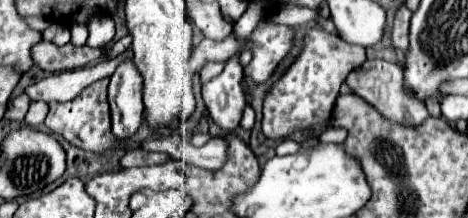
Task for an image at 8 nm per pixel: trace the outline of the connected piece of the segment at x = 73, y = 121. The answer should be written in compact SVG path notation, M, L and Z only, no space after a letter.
M100 79L88 85L86 89L82 89L82 93L72 101L50 103L50 113L44 125L52 133L62 135L66 141L70 141L80 149L86 149L92 153L102 153L110 149L114 145L114 135L110 131L110 107L106 101L106 93L108 93L108 79Z

